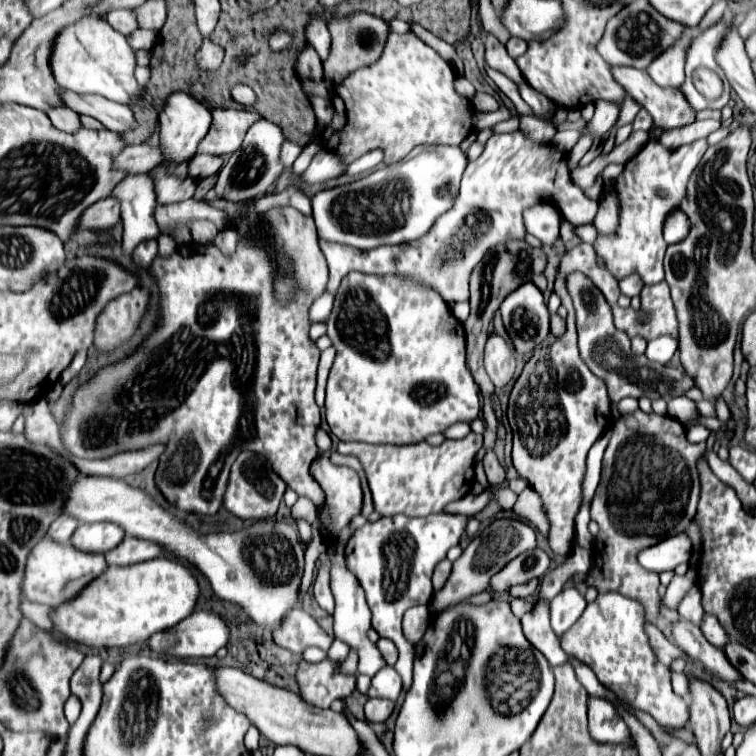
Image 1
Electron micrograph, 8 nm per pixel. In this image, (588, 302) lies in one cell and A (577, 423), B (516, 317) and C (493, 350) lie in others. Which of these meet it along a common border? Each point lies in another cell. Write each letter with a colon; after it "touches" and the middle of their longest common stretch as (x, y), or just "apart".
A: touches (577, 330)
B: apart
C: apart

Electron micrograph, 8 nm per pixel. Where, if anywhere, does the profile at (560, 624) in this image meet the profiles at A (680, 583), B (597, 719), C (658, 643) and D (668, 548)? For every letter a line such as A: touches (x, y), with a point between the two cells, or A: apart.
A: apart
B: apart
C: apart
D: apart

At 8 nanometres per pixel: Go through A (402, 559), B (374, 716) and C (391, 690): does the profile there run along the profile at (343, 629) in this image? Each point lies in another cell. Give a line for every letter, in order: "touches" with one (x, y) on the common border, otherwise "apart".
A: touches (361, 587)
B: apart
C: touches (379, 670)

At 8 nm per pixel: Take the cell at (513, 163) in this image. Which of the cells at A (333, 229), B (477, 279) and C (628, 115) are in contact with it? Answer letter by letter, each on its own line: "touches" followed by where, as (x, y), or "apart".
A: touches (403, 242)
B: touches (482, 259)
C: apart

